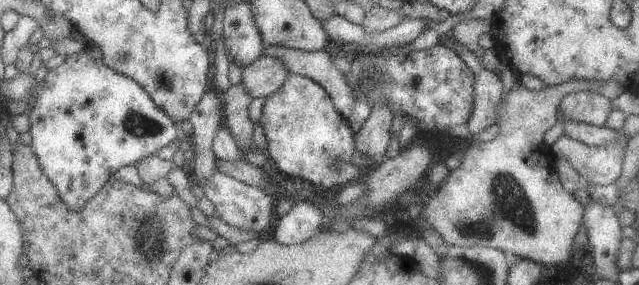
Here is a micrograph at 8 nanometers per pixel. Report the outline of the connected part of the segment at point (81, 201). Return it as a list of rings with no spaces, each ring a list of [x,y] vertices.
[[[89,50],[81,51],[76,55],[66,56],[65,60],[57,68],[48,70],[42,81],[42,89],[35,92],[32,102],[33,108],[29,115],[29,122],[31,123],[29,131],[30,135],[32,135],[32,143],[30,146],[44,175],[47,175],[47,178],[56,186],[60,199],[62,199],[64,205],[72,211],[82,209],[90,197],[92,197],[120,167],[133,164],[138,160],[142,161],[142,159],[156,154],[159,149],[172,143],[172,141],[178,137],[183,136],[179,129],[179,124],[169,115],[166,115],[166,113],[154,103],[154,100],[139,83],[136,83],[136,81],[125,75],[117,74],[116,71],[108,67],[103,61],[97,62],[90,56]]]

